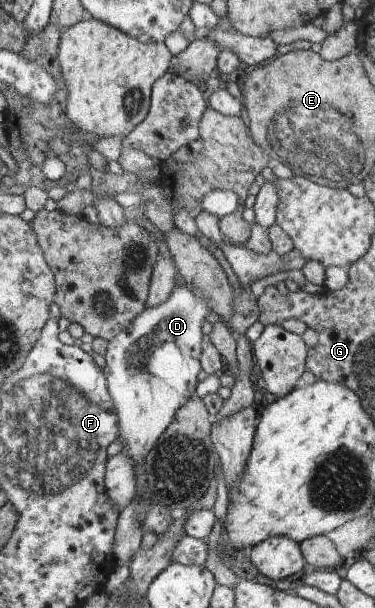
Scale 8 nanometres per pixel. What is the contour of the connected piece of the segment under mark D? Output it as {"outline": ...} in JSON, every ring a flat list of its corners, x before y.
{"outline":[[183,283,165,303,147,307,107,344,102,371,118,418,117,440,123,444,121,452,135,465,135,476,145,454,157,444,179,408,196,393,197,374,202,369,201,327,210,310,205,298]]}

